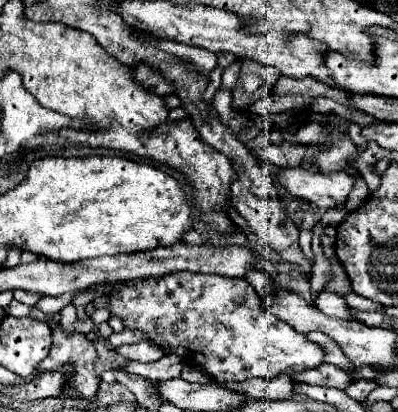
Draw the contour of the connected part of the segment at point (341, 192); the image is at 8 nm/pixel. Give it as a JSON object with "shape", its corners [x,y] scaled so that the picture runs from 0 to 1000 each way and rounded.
{"shape":[[[764,403],[709,408],[698,417],[698,442],[739,481],[769,485],[794,505],[864,500],[889,437],[894,432],[869,417],[804,417]]]}

